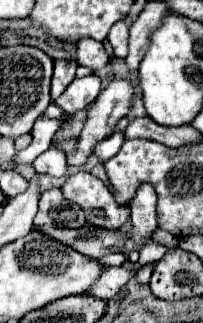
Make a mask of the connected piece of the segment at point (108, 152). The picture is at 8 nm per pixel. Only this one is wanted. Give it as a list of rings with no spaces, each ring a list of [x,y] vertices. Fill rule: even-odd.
[[[113,133],[111,137],[107,137],[107,139],[103,139],[103,143],[99,141],[97,145],[95,145],[95,155],[97,155],[97,159],[99,161],[107,161],[107,159],[111,159],[119,149],[121,149],[121,145],[123,145],[123,133]]]

